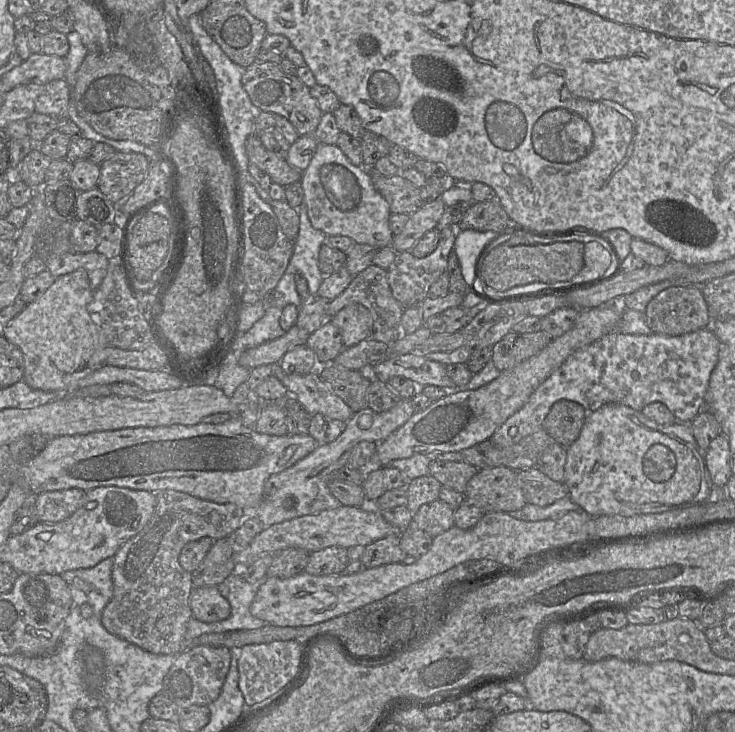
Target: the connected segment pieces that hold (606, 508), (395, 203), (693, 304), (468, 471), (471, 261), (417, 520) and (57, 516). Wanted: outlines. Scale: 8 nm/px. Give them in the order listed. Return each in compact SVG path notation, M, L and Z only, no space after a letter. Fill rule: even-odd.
M607 404L588 413L578 439L567 448L564 472L568 496L590 517L628 517L705 504L706 494L714 485L705 463L705 452L698 446L689 424L659 424L623 404Z
M369 170L376 190L388 202L391 213L411 215L422 205L420 188L400 174L385 176L376 170Z
M674 286L658 293L645 308L646 322L652 333L680 336L711 327L708 305L702 290L694 286Z
M431 459L429 475L433 476L441 486L451 488L461 494L464 493L467 483L476 474L478 469L464 461L442 461Z
M458 230L453 249L455 250L462 275L469 289L475 279L477 258L484 245L495 236L495 231Z
M437 499L418 509L413 515L412 524L435 537L455 525L454 512L450 505Z
M78 488L36 495L34 501L38 521L41 523L64 521L83 505L85 496L86 491Z

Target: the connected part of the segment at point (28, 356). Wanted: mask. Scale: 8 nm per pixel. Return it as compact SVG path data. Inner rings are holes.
M78 269L56 278L42 296L27 304L21 313L6 324L3 335L22 351L23 380L29 387L45 392L74 392L79 380L99 368L90 365L90 357L96 350L104 349L108 345L100 327L96 324L95 317L88 311L88 305L92 300L93 290L90 287L88 274L84 269Z

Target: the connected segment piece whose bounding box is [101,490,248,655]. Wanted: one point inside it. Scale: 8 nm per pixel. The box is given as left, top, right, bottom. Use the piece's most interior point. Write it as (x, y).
(150, 608)

